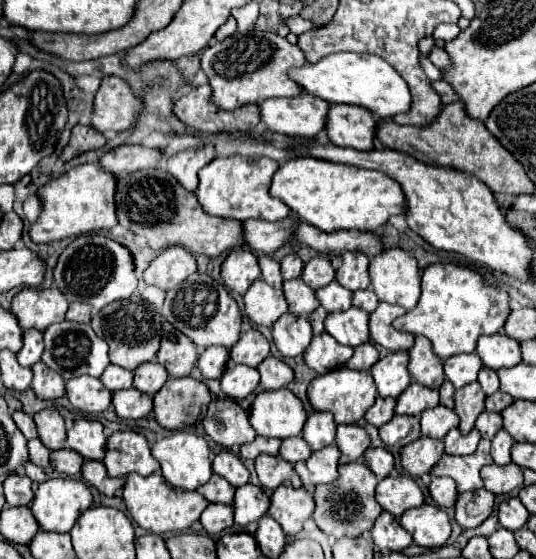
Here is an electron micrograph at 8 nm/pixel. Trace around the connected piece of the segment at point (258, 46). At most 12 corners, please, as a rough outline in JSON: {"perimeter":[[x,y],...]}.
{"perimeter":[[248,30],[208,46],[202,70],[224,110],[300,96],[304,52]]}

